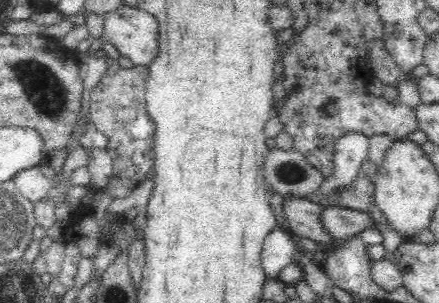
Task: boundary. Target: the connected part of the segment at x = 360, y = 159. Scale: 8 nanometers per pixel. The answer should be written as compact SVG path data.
M351 131L340 137L333 146L333 168L331 177L322 181L321 187L306 197L310 201L322 202L338 186L349 187L362 172L364 160L368 158L369 137L359 131Z

